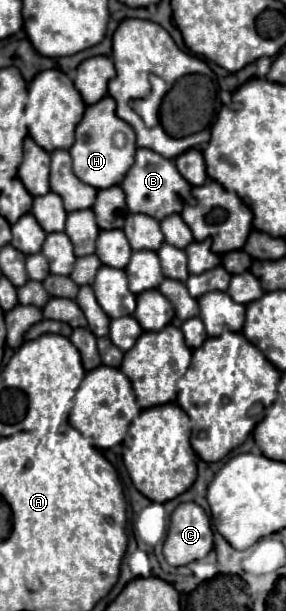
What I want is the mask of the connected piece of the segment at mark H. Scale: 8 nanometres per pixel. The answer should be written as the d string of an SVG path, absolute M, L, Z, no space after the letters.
M105 96L95 106L87 106L83 120L75 128L75 144L69 152L73 158L75 176L85 184L103 190L123 182L127 170L135 162L135 150L137 146L133 128L115 114L115 100Z

